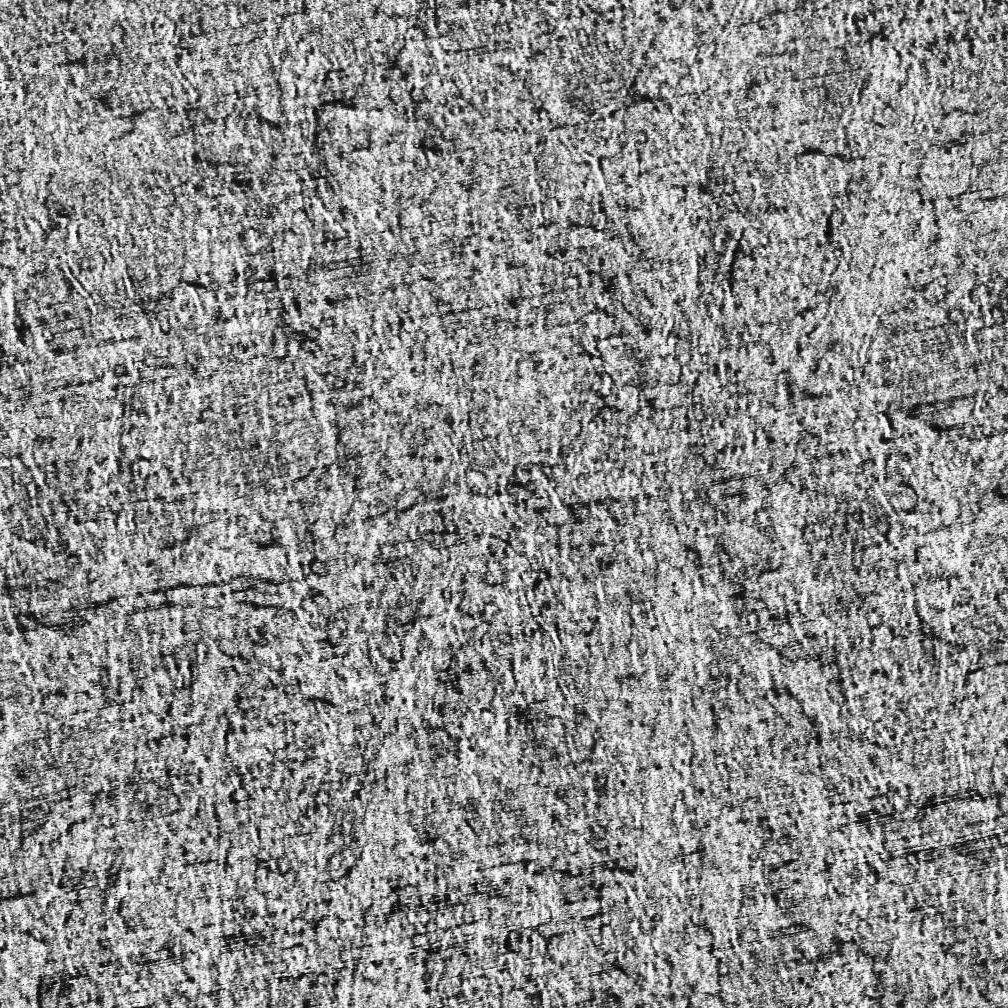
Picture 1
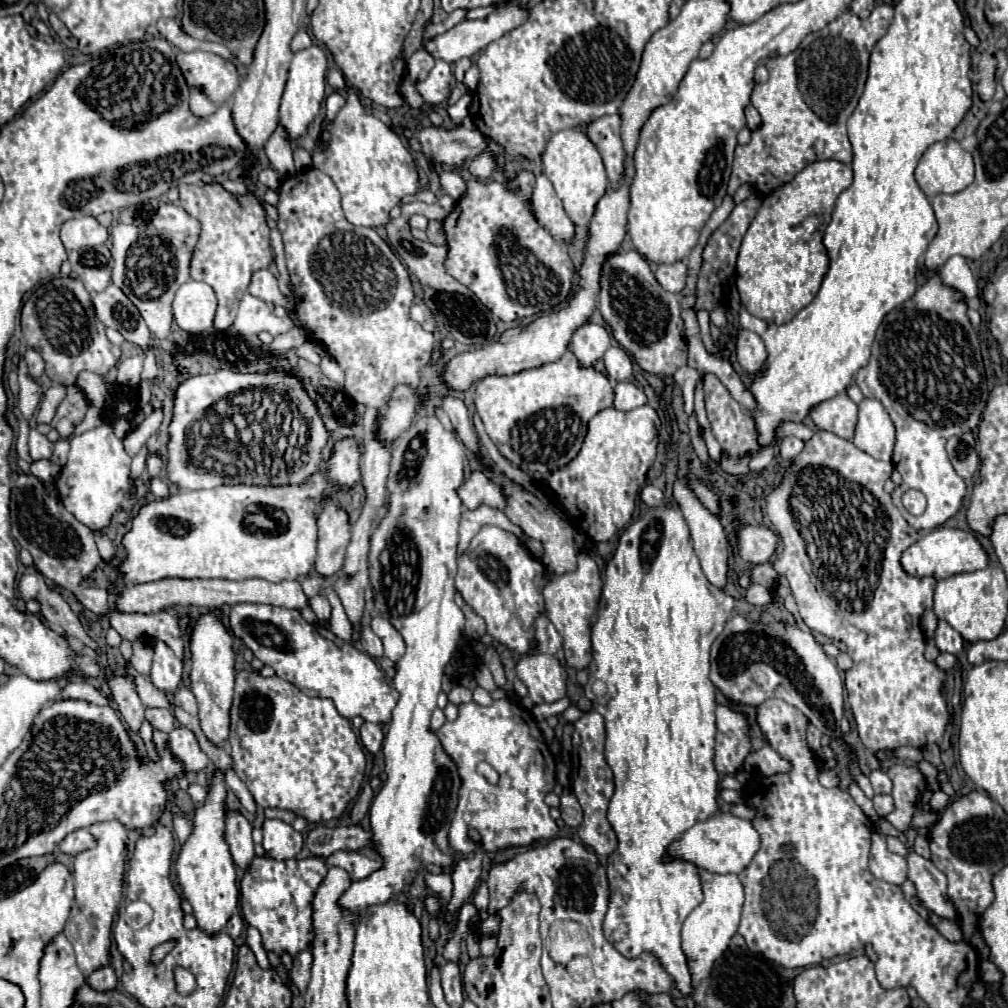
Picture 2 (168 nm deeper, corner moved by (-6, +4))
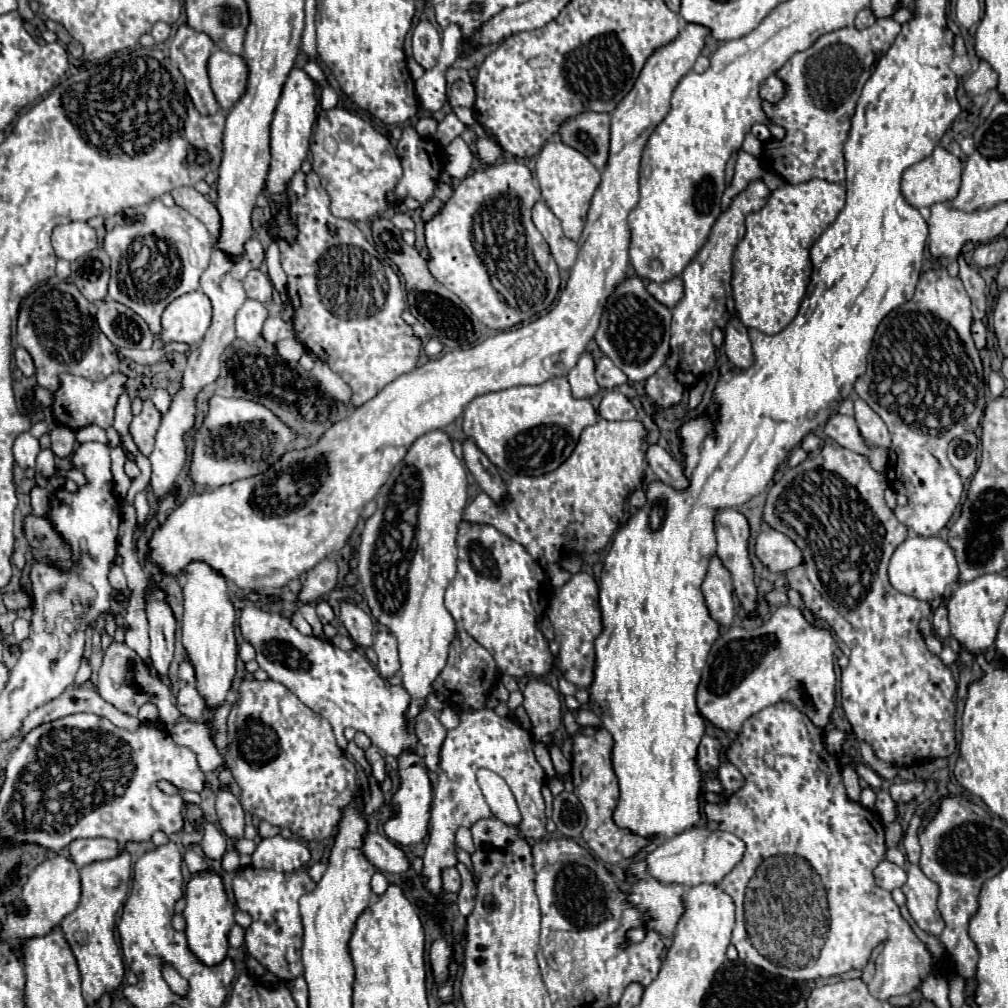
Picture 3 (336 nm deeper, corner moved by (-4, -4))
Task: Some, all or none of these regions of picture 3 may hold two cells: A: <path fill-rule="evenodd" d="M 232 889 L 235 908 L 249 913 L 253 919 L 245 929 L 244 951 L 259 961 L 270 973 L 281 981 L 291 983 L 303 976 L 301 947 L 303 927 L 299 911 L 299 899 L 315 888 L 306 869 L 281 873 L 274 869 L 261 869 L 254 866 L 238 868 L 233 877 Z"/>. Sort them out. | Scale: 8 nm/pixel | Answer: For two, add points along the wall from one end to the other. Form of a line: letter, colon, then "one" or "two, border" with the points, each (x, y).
A: one

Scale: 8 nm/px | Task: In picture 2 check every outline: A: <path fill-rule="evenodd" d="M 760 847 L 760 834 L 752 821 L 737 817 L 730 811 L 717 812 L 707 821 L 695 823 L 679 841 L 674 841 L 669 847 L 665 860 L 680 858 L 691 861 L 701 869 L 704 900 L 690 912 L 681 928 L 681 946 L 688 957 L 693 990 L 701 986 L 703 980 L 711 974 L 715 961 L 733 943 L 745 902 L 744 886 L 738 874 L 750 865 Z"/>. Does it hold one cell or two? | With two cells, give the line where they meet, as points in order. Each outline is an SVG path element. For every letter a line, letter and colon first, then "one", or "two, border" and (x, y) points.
A: two, border (701, 870), (707, 869), (711, 872), (733, 872), (737, 874)

